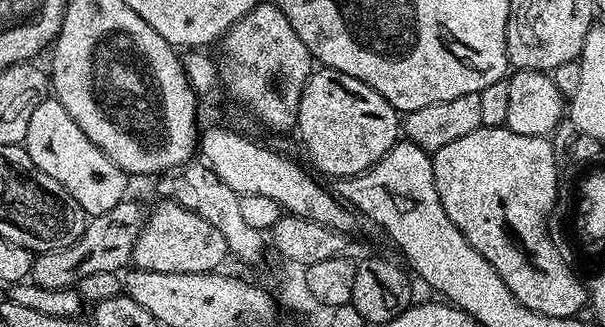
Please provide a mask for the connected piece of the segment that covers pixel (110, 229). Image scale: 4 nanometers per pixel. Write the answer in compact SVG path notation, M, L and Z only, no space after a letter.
M132 197L114 205L101 215L93 215L88 220L88 227L74 245L57 251L41 251L33 258L31 282L42 285L42 289L66 289L75 287L92 273L120 273L132 263L134 245L144 228L146 207L135 203Z

